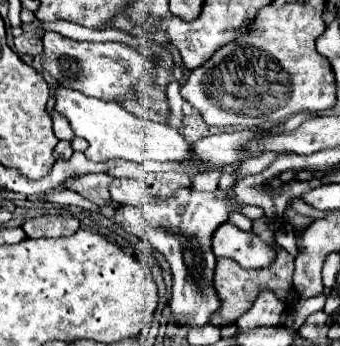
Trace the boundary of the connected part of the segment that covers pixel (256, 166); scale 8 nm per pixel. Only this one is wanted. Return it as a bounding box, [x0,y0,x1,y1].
[236,152,294,178]

